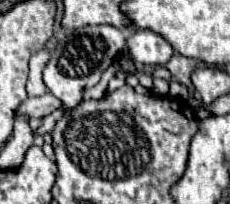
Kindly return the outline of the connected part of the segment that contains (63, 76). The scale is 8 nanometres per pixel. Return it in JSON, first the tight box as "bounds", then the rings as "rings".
{"bounds":[44,25,124,109],"rings":[[[88,25],[76,29],[74,33],[66,35],[58,47],[54,49],[46,69],[44,69],[44,85],[46,89],[60,99],[60,109],[74,109],[84,95],[84,89],[94,87],[100,77],[102,69],[110,67],[114,57],[124,49],[124,33],[122,29],[114,29],[114,25]]]}

